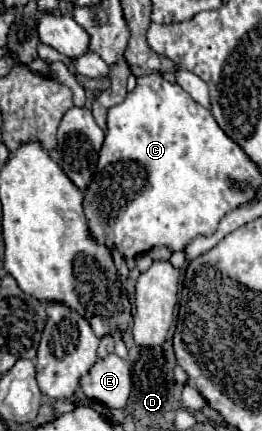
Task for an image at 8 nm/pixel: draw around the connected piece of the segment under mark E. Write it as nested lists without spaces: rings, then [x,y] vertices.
[[[114,352],[108,354],[106,358],[96,358],[94,366],[80,378],[80,390],[92,398],[98,400],[110,408],[124,408],[132,390],[132,376],[130,376],[130,366],[126,360],[118,358]]]

